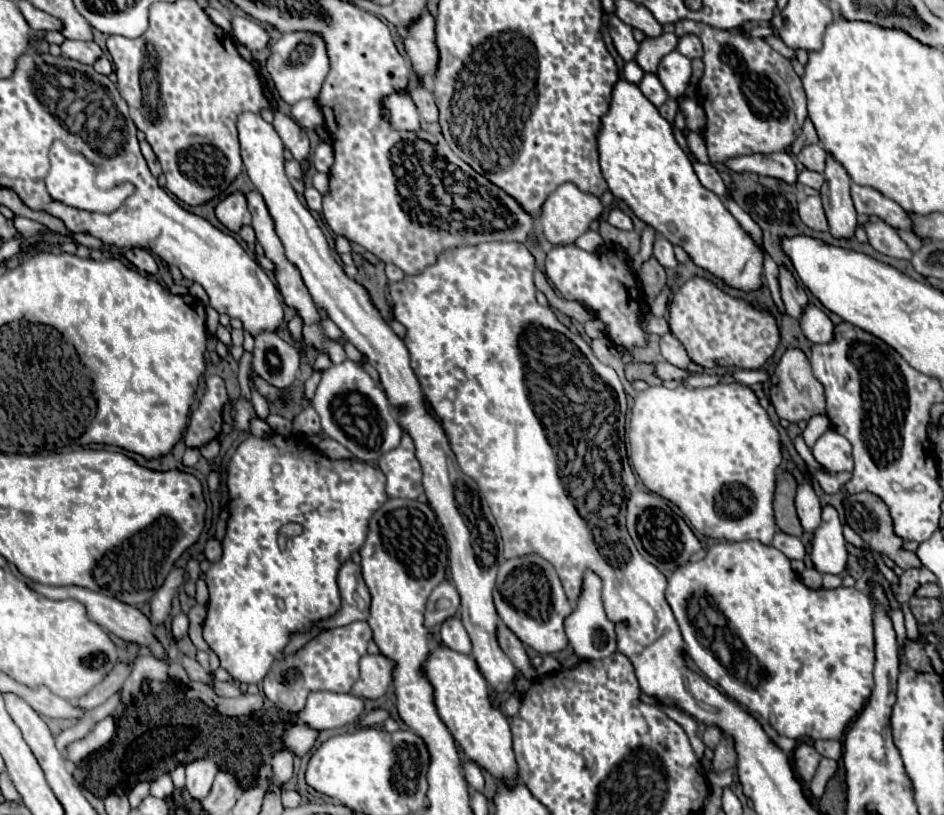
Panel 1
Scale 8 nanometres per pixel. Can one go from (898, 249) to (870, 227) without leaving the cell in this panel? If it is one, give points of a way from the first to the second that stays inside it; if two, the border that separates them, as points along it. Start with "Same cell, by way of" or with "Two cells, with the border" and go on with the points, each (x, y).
Same cell, by way of (887, 230)

